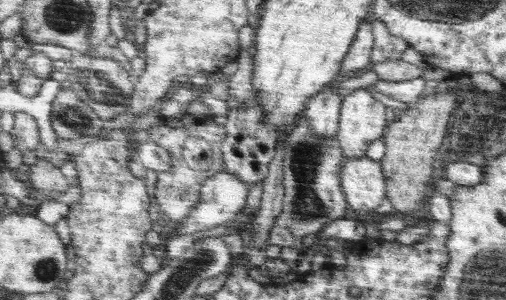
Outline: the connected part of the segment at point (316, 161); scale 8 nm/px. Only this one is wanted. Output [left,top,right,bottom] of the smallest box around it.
[265,117,347,251]

